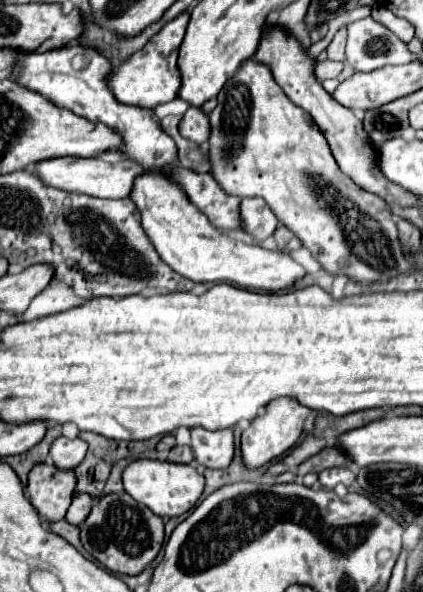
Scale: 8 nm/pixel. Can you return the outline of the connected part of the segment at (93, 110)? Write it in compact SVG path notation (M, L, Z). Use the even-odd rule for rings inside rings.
M66 45L46 53L24 53L20 55L16 69L16 81L22 87L44 95L58 107L70 109L88 121L110 125L120 133L122 145L118 147L118 153L142 167L142 175L134 179L130 199L140 213L140 223L146 237L162 261L174 267L176 273L196 283L230 283L266 293L284 291L306 277L306 269L288 253L264 249L244 233L237 234L238 237L222 236L214 225L210 225L206 215L190 203L184 189L166 173L168 167L178 165L178 149L176 143L172 143L172 137L160 127L160 121L154 119L154 111L118 103L114 93L110 93L112 89L108 79L112 73L112 63L106 57L82 45ZM78 51L80 67L74 65Z

